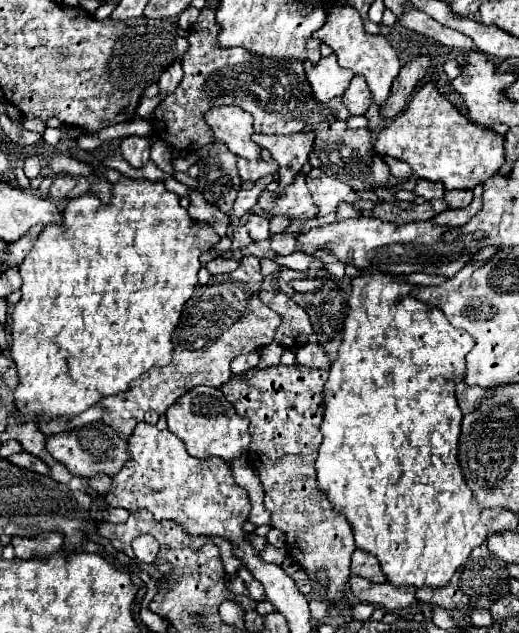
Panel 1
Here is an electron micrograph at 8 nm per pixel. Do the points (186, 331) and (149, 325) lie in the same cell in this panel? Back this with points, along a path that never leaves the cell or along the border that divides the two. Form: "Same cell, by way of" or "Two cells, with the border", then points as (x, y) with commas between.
Two cells, with the border (155, 366), (168, 365), (172, 360), (174, 331), (180, 322), (184, 305), (195, 293)

